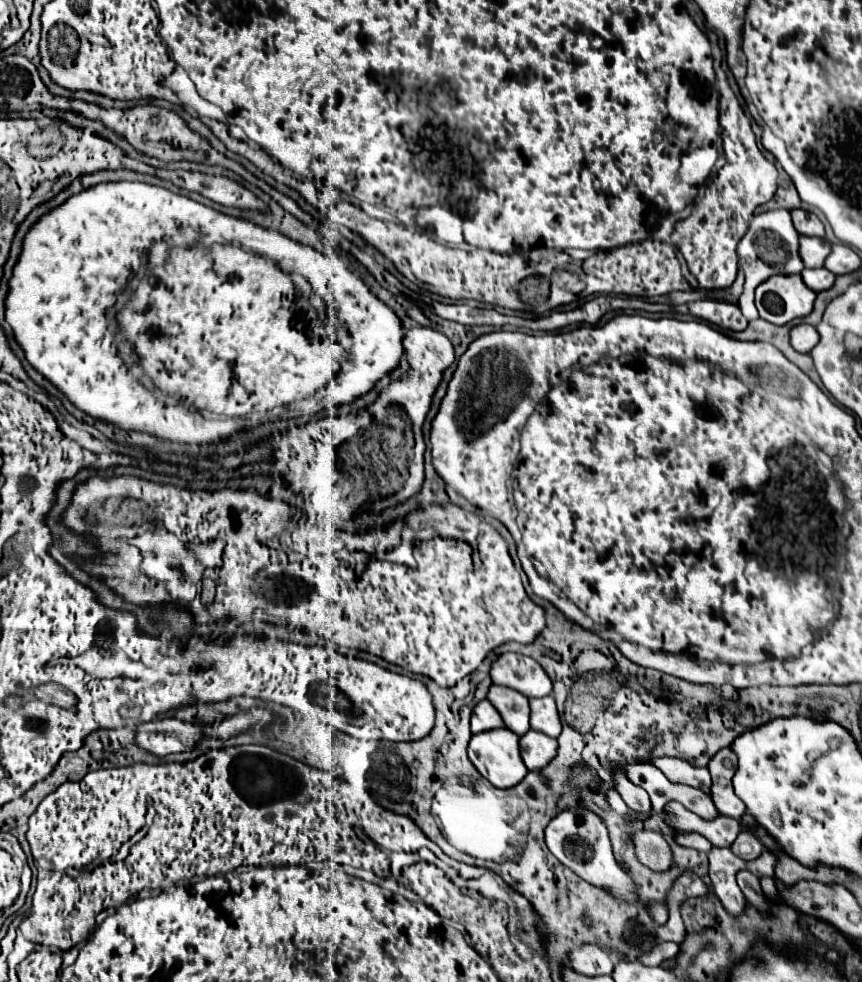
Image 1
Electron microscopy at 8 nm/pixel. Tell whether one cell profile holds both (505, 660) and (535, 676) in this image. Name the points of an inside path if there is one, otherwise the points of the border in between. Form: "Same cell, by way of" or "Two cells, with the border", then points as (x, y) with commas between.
Same cell, by way of (515, 683), (537, 678)

